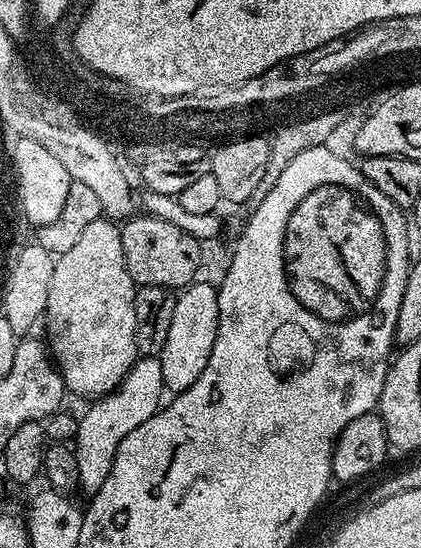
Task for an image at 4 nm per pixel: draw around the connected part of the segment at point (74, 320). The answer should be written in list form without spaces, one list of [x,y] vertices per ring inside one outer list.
[[[109,218],[92,221],[92,225],[87,225],[84,234],[77,239],[76,246],[55,258],[44,322],[50,330],[48,350],[56,360],[57,369],[71,396],[87,395],[87,400],[93,401],[111,395],[130,372],[135,359],[139,358],[136,349],[135,290],[134,278],[128,273],[128,265],[124,265],[122,228]]]

